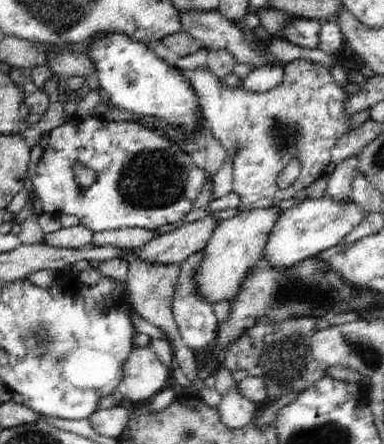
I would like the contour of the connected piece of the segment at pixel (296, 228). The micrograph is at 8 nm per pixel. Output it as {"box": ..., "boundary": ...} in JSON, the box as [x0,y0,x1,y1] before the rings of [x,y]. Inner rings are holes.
{"box":[259,196,368,270],"boundary":[[[324,196],[319,199],[304,198],[300,203],[283,211],[277,217],[267,242],[264,244],[259,263],[262,263],[262,266],[276,268],[277,270],[291,268],[293,264],[337,245],[368,215],[368,212],[363,212],[351,198],[347,202],[340,202],[340,200],[336,202],[336,200]]]}

